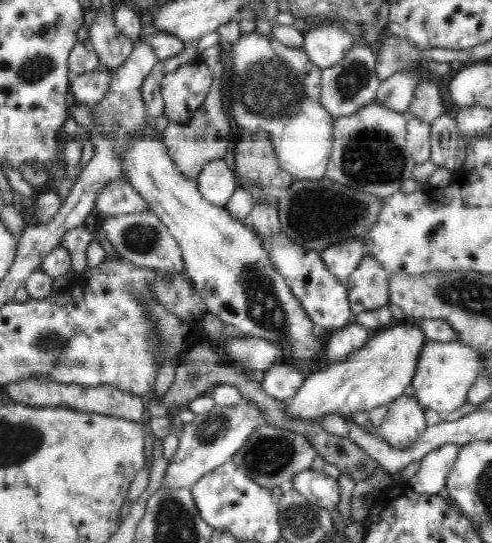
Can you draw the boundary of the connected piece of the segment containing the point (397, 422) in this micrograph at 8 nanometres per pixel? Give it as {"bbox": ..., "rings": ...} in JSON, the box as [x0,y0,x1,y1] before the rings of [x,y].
{"bbox":[375,394,426,448],"rings":[[[404,394],[388,405],[375,435],[396,448],[407,448],[426,427],[425,411],[417,398]]]}

